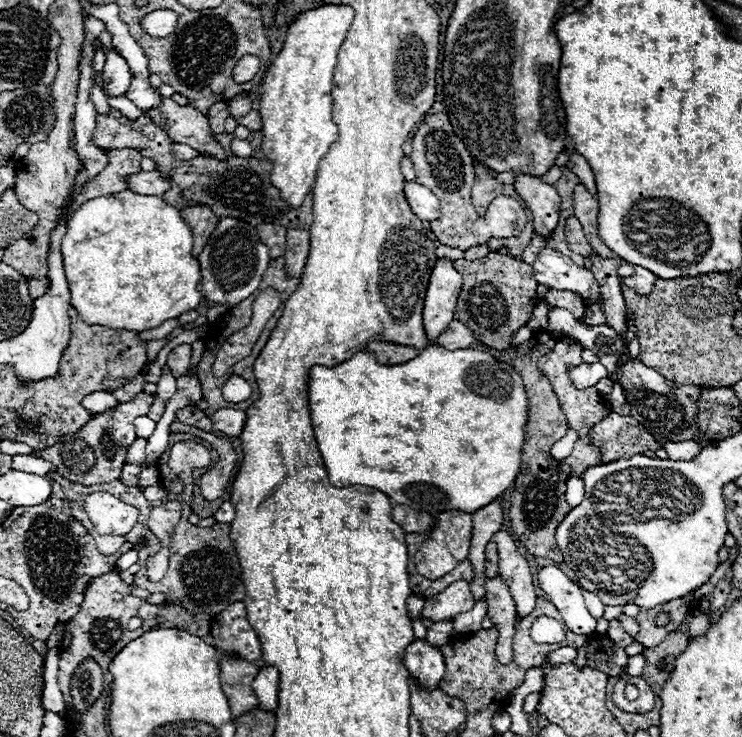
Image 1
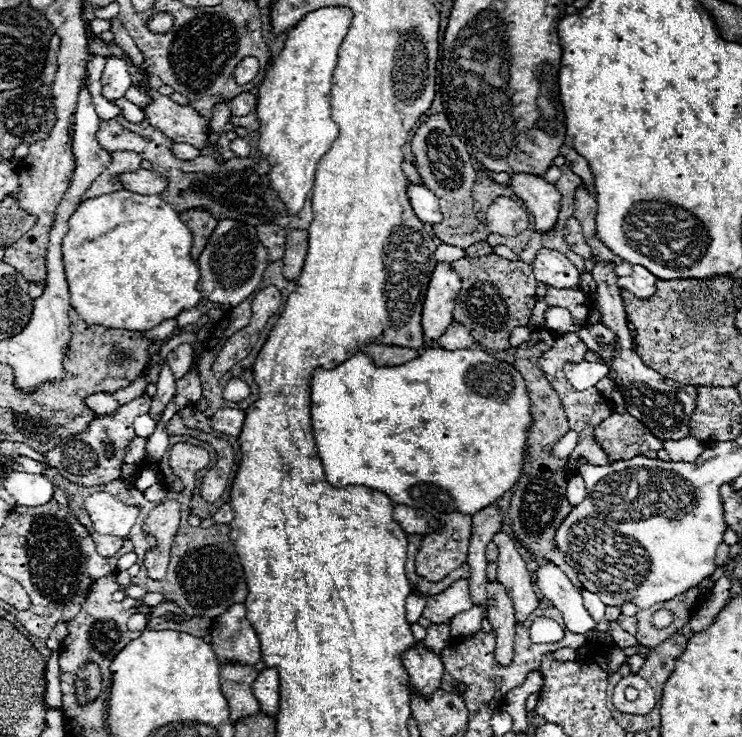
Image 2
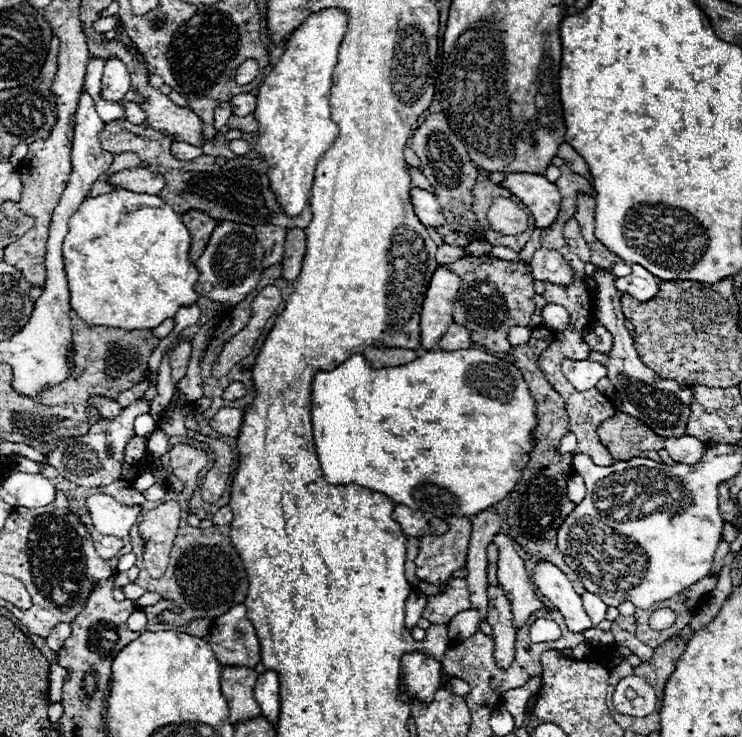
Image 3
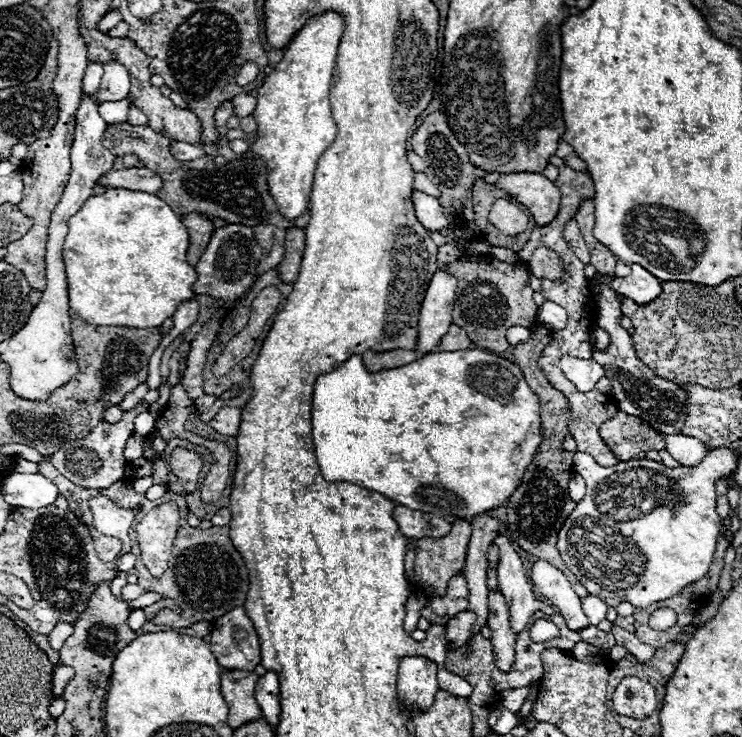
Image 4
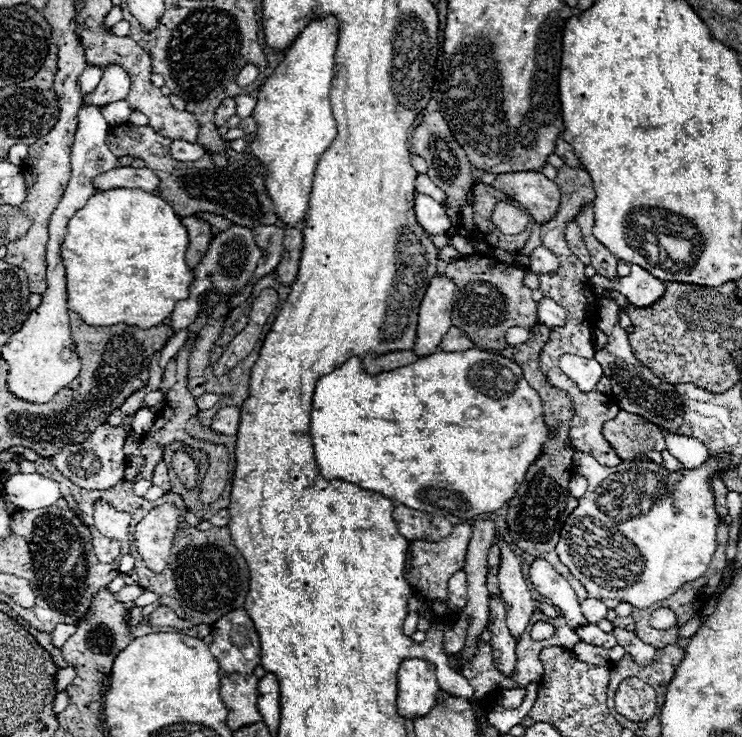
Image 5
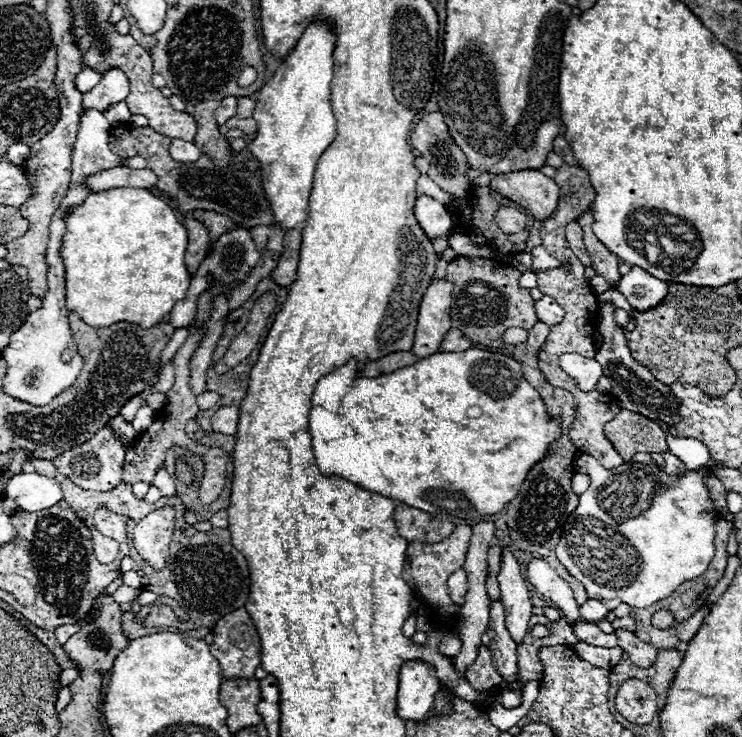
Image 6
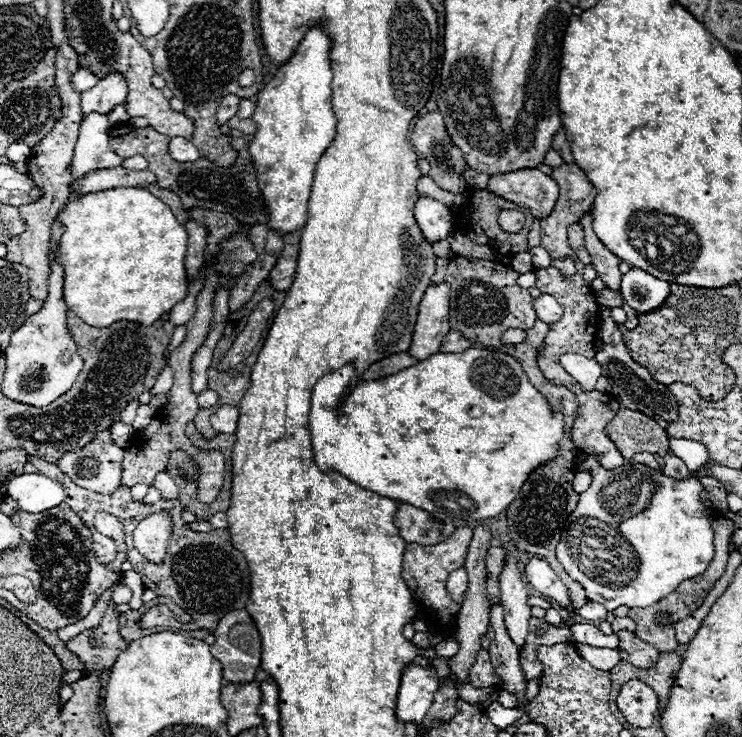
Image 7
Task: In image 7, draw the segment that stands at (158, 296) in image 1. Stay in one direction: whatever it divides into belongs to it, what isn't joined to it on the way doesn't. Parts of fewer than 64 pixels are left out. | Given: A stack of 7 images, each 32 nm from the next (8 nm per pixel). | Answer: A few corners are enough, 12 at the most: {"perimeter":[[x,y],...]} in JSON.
{"perimeter":[[144,188],[60,214],[68,310],[150,326],[186,298],[186,228]]}

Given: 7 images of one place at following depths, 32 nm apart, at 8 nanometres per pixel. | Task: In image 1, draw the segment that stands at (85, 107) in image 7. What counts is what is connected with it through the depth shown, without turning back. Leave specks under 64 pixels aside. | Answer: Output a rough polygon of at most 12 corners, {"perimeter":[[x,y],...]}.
{"perimeter":[[110,48],[104,66],[104,92],[122,96],[132,74],[126,60]]}

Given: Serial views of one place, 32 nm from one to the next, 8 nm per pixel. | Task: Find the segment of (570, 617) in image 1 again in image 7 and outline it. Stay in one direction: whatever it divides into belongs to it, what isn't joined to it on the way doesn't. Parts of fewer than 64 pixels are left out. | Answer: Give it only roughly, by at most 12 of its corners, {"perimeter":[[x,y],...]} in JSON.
{"perimeter":[[532,558],[524,576],[554,604],[576,614],[570,590],[546,560]]}

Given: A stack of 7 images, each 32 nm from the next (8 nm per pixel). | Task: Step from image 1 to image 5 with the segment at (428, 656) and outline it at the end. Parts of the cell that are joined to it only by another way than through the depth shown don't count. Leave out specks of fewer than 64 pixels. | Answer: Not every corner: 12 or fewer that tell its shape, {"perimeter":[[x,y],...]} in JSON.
{"perimeter":[[406,658],[398,710],[424,716],[440,692],[436,666]]}

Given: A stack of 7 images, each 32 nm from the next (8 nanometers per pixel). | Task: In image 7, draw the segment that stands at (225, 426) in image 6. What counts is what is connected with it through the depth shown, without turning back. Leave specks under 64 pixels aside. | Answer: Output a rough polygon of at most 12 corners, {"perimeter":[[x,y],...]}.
{"perimeter":[[220,406],[210,416],[212,428],[236,434],[238,408]]}

